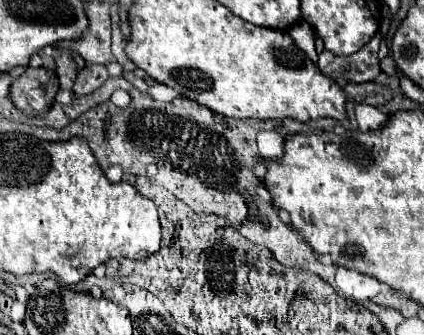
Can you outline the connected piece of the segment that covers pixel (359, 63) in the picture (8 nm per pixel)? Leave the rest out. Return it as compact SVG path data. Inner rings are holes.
M377 33L363 49L359 49L357 53L347 55L347 57L335 57L333 53L323 51L323 53L321 53L321 59L317 61L317 65L321 63L321 73L323 73L323 75L327 75L327 77L331 77L331 79L341 79L343 83L367 83L367 81L373 81L373 79L381 73L379 59L377 59L379 41L381 41L381 33Z

